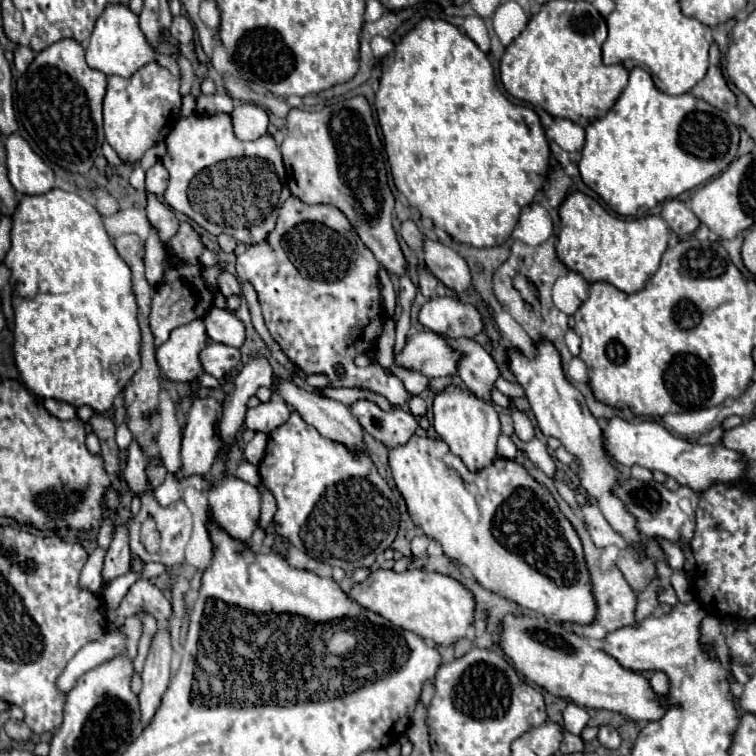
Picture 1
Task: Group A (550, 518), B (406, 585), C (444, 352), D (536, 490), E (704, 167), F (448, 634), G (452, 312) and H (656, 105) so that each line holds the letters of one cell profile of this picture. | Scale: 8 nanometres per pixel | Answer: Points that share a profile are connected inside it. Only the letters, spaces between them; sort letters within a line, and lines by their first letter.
A D
B F
C
E H
G

